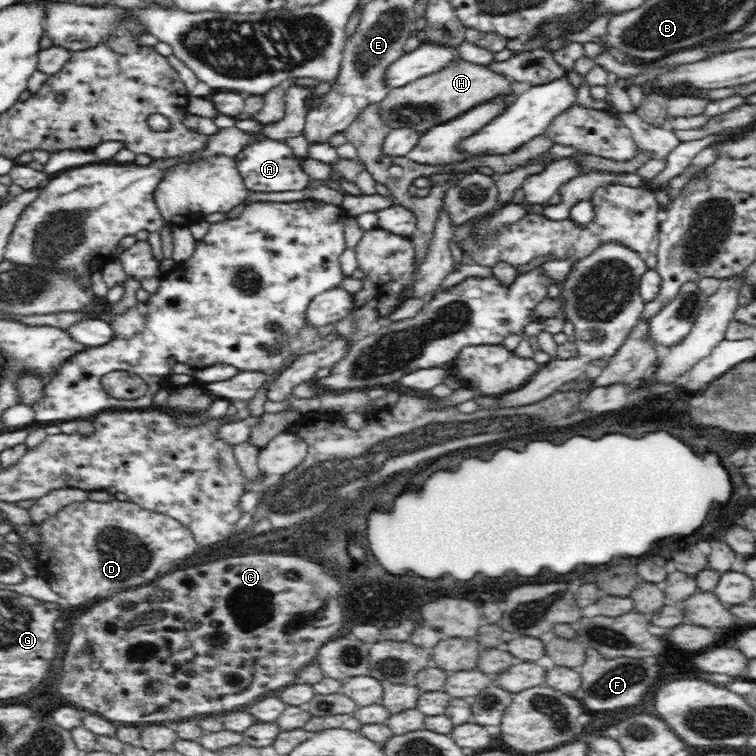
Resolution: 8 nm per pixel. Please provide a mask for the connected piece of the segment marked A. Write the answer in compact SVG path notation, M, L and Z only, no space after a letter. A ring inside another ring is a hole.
M264 137L250 144L248 148L242 149L236 156L237 169L243 178L243 183L249 191L254 192L286 192L286 190L304 190L307 187L310 177L300 167L298 159L292 149L276 140Z

